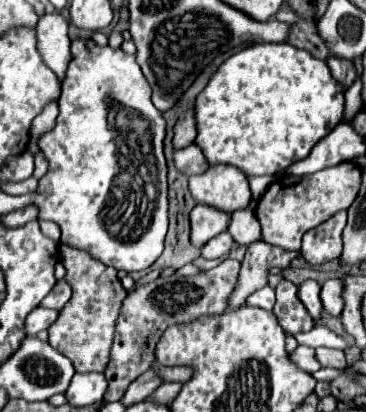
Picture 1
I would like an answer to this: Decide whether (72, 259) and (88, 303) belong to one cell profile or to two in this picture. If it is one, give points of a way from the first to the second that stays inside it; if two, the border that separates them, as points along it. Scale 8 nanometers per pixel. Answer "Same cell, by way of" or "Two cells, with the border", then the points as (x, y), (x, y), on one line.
Same cell, by way of (81, 281)

